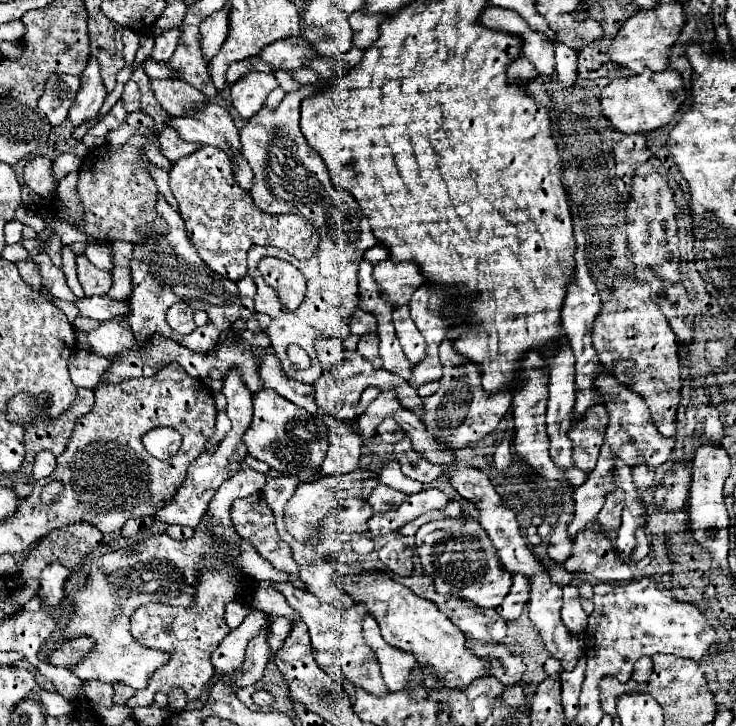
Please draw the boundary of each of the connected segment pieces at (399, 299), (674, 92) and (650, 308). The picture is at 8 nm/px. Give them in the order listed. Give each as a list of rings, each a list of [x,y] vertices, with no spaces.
[[[391,259],[375,265],[373,277],[383,291],[383,299],[393,305],[407,305],[415,289],[427,283],[417,263],[395,263]]]
[[[645,69],[641,75],[629,79],[615,79],[601,93],[603,115],[613,123],[617,131],[623,133],[649,133],[669,125],[679,107],[683,105],[683,101],[685,101],[683,79],[673,69],[665,69],[661,73],[651,73]]]
[[[615,279],[615,289],[611,293],[603,293],[605,301],[601,305],[601,313],[593,327],[593,347],[599,355],[599,361],[607,365],[605,369],[615,375],[621,385],[627,385],[633,393],[641,395],[651,411],[651,419],[655,427],[665,437],[676,435],[675,411],[679,403],[667,403],[665,393],[681,391],[681,369],[679,369],[679,341],[671,331],[665,315],[659,305],[649,297],[651,289],[647,283],[639,283],[637,279]]]

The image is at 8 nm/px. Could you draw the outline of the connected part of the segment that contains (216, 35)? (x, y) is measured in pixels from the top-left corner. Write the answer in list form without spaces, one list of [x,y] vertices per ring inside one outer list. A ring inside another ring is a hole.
[[[229,7],[217,11],[215,15],[209,15],[201,23],[201,47],[203,57],[207,61],[221,49],[227,33],[229,33]]]

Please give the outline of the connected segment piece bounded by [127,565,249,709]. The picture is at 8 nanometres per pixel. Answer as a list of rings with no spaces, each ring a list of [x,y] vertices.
[[[225,565],[219,571],[201,571],[199,575],[199,587],[197,587],[197,595],[195,595],[195,605],[189,609],[181,609],[181,607],[167,607],[161,603],[149,603],[147,607],[139,607],[133,617],[131,617],[131,633],[135,637],[135,641],[139,641],[145,647],[153,647],[153,649],[161,649],[171,653],[171,659],[167,665],[163,665],[159,671],[155,671],[155,675],[151,677],[151,683],[147,685],[147,689],[137,691],[133,699],[129,699],[129,707],[143,707],[143,705],[151,705],[155,701],[155,693],[163,691],[169,693],[173,687],[181,687],[189,699],[197,699],[203,693],[203,687],[211,681],[211,677],[215,675],[213,665],[211,665],[211,653],[215,651],[215,647],[219,647],[219,643],[225,639],[225,635],[231,631],[225,623],[225,605],[231,599],[243,597],[247,599],[249,591],[247,587],[239,589],[231,579],[235,577],[235,573],[241,575],[239,569],[233,569],[233,565]]]

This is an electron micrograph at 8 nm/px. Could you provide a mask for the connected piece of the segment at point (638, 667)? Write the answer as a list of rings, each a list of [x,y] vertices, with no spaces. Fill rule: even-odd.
[[[641,657],[637,663],[635,663],[635,669],[633,669],[633,679],[635,681],[647,681],[649,675],[653,671],[653,663],[651,663],[651,657]]]

